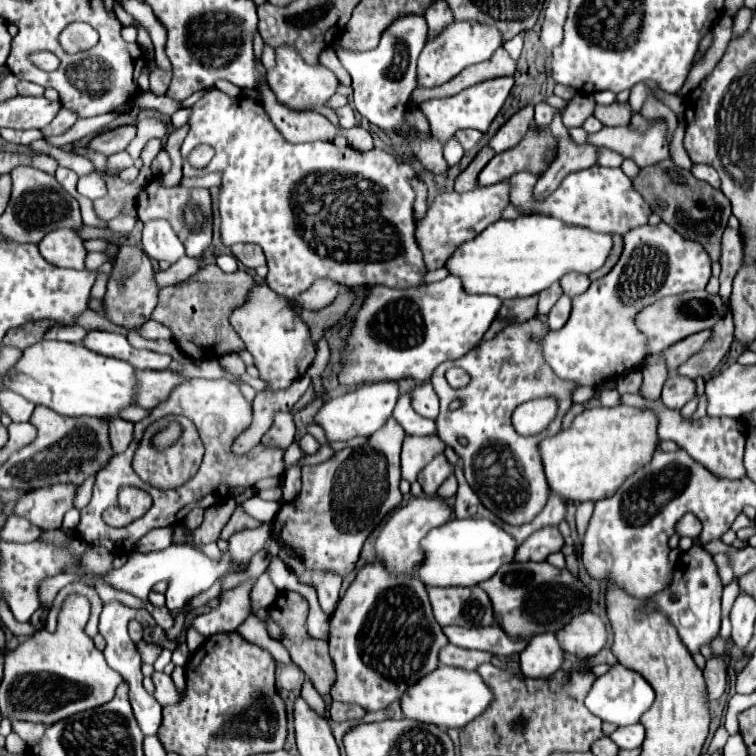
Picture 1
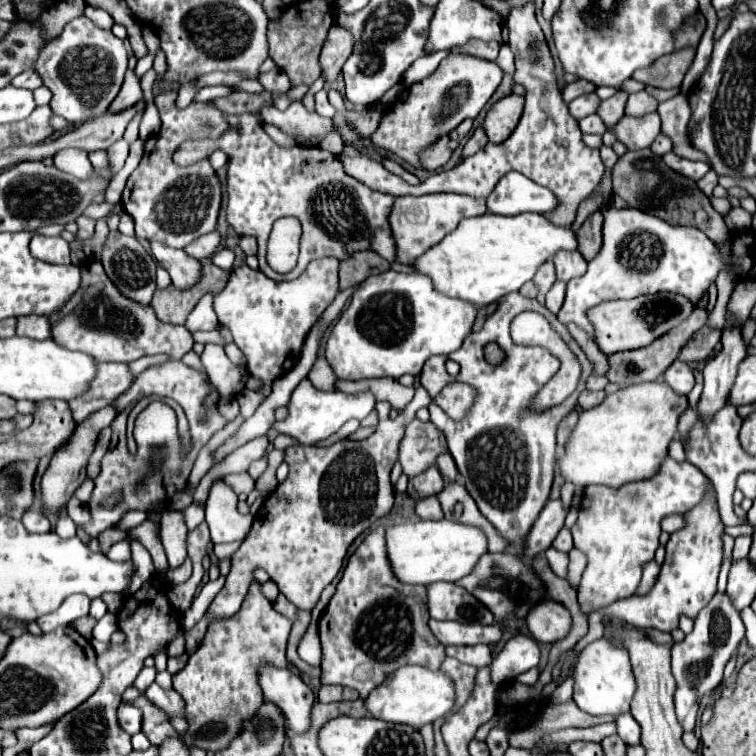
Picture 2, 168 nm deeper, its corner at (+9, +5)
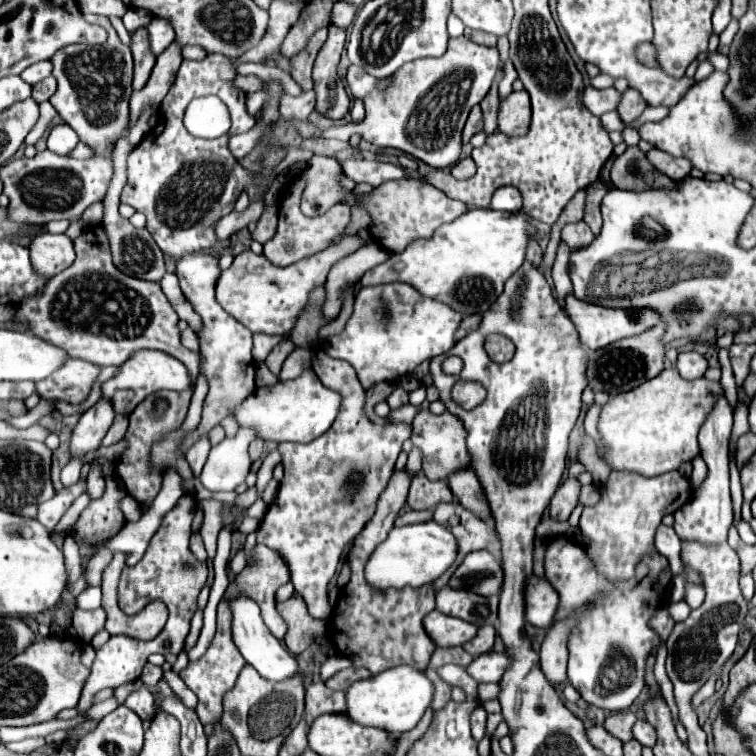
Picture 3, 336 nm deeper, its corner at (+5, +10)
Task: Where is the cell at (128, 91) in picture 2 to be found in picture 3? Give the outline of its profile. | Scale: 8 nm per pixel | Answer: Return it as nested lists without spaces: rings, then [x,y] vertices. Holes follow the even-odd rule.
[[[139,28],[137,32],[131,34],[131,44],[129,44],[131,52],[133,52],[133,60],[135,60],[135,78],[133,78],[133,88],[139,90],[147,84],[151,70],[155,66],[155,56],[151,52],[151,44],[149,44],[149,34],[147,28]]]

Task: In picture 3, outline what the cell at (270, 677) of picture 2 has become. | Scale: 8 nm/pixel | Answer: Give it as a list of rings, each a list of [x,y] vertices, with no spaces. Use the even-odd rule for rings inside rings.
[[[239,594],[235,598],[229,600],[229,608],[233,614],[233,624],[231,624],[231,634],[233,634],[233,642],[239,648],[239,652],[243,654],[243,658],[267,680],[285,680],[287,676],[293,676],[299,670],[297,660],[287,652],[287,648],[267,630],[267,626],[263,624],[261,618],[261,610],[255,604],[253,598]]]

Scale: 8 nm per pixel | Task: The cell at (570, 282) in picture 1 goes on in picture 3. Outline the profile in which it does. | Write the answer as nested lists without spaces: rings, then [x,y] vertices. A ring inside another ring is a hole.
[[[583,220],[581,222],[575,222],[575,224],[567,224],[563,228],[563,232],[561,232],[561,240],[567,242],[569,250],[587,246],[587,244],[591,244],[593,238],[595,238],[595,234],[591,232],[591,228]]]

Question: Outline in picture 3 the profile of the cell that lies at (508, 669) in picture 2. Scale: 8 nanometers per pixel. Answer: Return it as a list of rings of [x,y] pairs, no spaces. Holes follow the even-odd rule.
[[[487,652],[467,666],[467,674],[477,682],[499,682],[507,664],[509,660],[503,652]]]

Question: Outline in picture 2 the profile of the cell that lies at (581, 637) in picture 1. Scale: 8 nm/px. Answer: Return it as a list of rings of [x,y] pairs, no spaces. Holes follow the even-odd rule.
[[[551,599],[543,601],[543,605],[537,605],[531,611],[531,617],[527,617],[527,627],[539,643],[563,641],[569,635],[571,625],[573,619],[569,609],[563,603]]]

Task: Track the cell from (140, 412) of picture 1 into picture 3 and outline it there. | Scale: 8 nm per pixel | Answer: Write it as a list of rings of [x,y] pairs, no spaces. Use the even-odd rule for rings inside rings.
[[[101,398],[95,406],[85,410],[73,430],[73,438],[71,438],[73,456],[81,452],[95,452],[103,436],[107,434],[109,426],[113,424],[113,418],[115,418],[115,410],[107,398]]]

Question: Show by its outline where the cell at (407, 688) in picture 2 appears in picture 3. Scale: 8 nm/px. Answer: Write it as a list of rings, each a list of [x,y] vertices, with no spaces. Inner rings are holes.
[[[397,666],[381,674],[375,674],[367,680],[353,682],[347,688],[345,714],[361,726],[371,726],[387,730],[391,734],[401,734],[417,726],[423,712],[431,706],[431,696],[433,696],[433,684],[427,680],[423,672],[407,666]]]

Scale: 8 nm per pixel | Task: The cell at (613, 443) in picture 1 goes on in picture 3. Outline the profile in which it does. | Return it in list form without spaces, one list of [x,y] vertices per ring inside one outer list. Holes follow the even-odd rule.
[[[669,366],[641,386],[611,398],[599,418],[599,434],[607,448],[605,460],[611,470],[655,476],[677,470],[683,462],[697,458],[701,454],[697,434],[721,394],[725,394],[721,382],[707,378],[683,380],[677,368]]]

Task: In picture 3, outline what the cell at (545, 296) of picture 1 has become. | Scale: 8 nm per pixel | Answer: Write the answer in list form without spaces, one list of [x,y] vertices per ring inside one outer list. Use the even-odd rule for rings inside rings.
[[[531,240],[531,242],[527,244],[525,258],[527,258],[531,264],[535,264],[535,266],[539,266],[539,264],[541,264],[541,260],[543,260],[543,252],[541,252],[541,246],[539,246],[539,242],[537,242],[537,240]]]

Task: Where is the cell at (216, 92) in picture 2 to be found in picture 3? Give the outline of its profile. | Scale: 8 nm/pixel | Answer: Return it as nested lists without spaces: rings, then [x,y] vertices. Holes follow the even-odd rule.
[[[237,76],[237,78],[235,78],[235,84],[237,84],[243,92],[251,94],[251,92],[257,92],[257,90],[263,86],[263,80],[261,80],[259,76]]]

